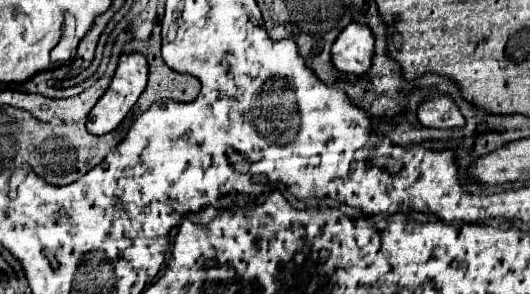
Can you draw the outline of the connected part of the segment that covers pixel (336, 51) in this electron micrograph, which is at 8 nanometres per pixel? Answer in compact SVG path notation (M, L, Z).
M353 22L333 42L331 62L337 70L359 76L359 72L365 72L365 68L371 64L373 44L375 40L371 30L365 24Z

